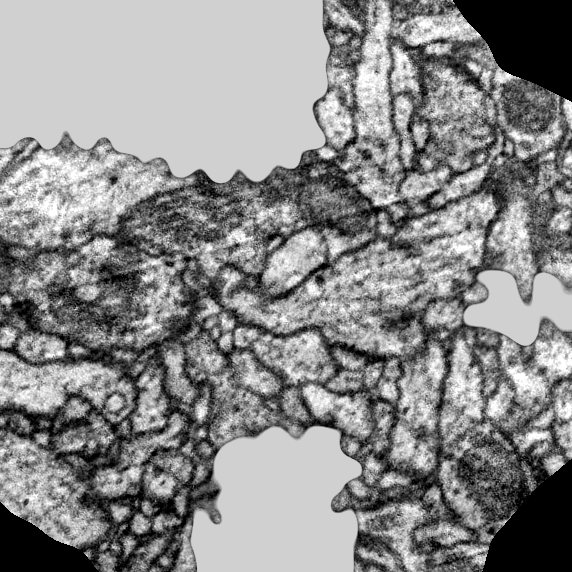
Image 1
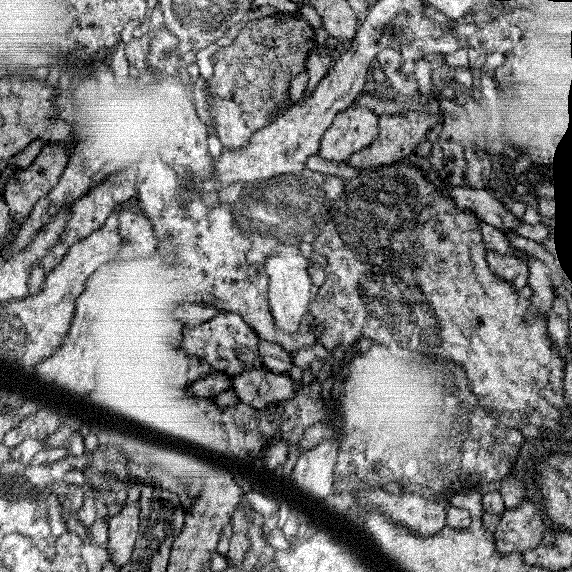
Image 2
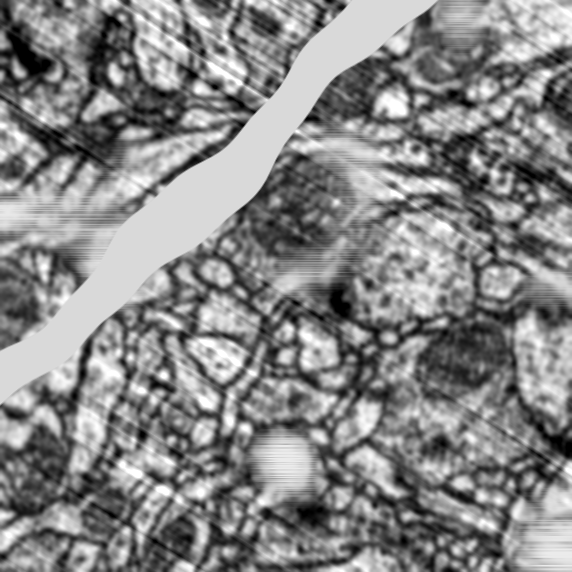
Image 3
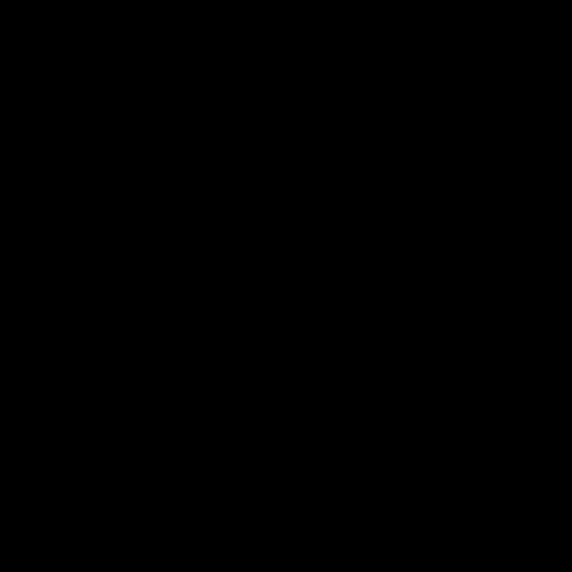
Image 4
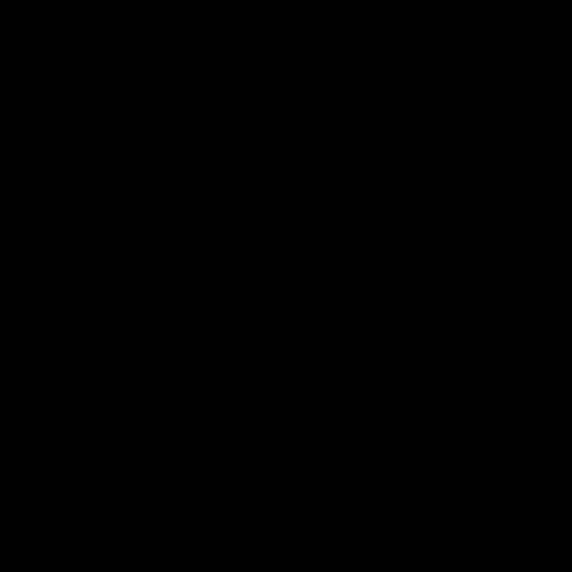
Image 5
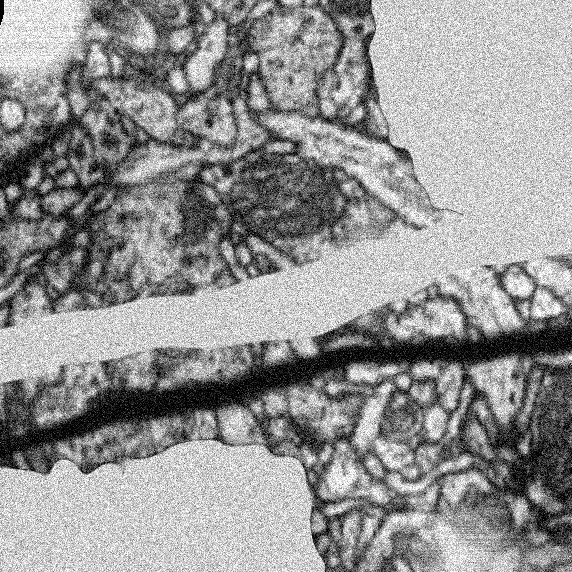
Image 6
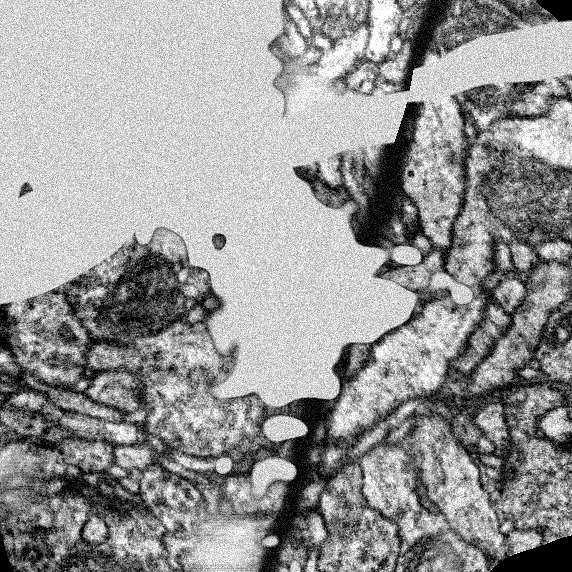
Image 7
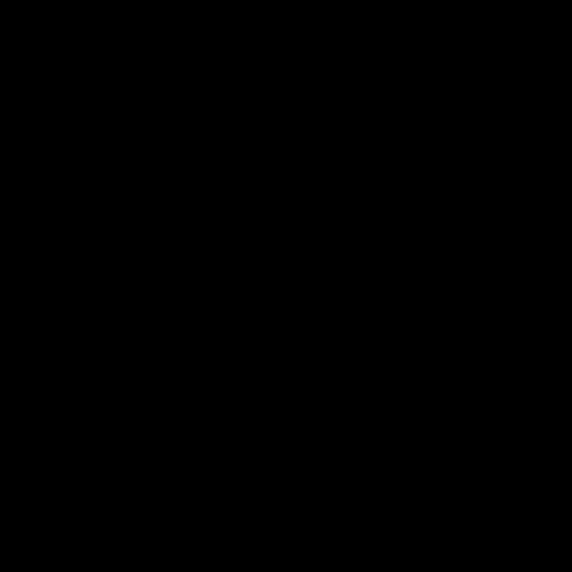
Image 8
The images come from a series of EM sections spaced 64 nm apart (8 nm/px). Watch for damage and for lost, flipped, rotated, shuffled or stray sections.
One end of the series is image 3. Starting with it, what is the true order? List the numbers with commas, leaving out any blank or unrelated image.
3, 7, 6, 2, 1

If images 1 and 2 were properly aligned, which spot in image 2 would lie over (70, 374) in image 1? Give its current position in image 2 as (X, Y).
(382, 523)

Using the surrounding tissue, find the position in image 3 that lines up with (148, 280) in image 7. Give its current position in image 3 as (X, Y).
(442, 381)

